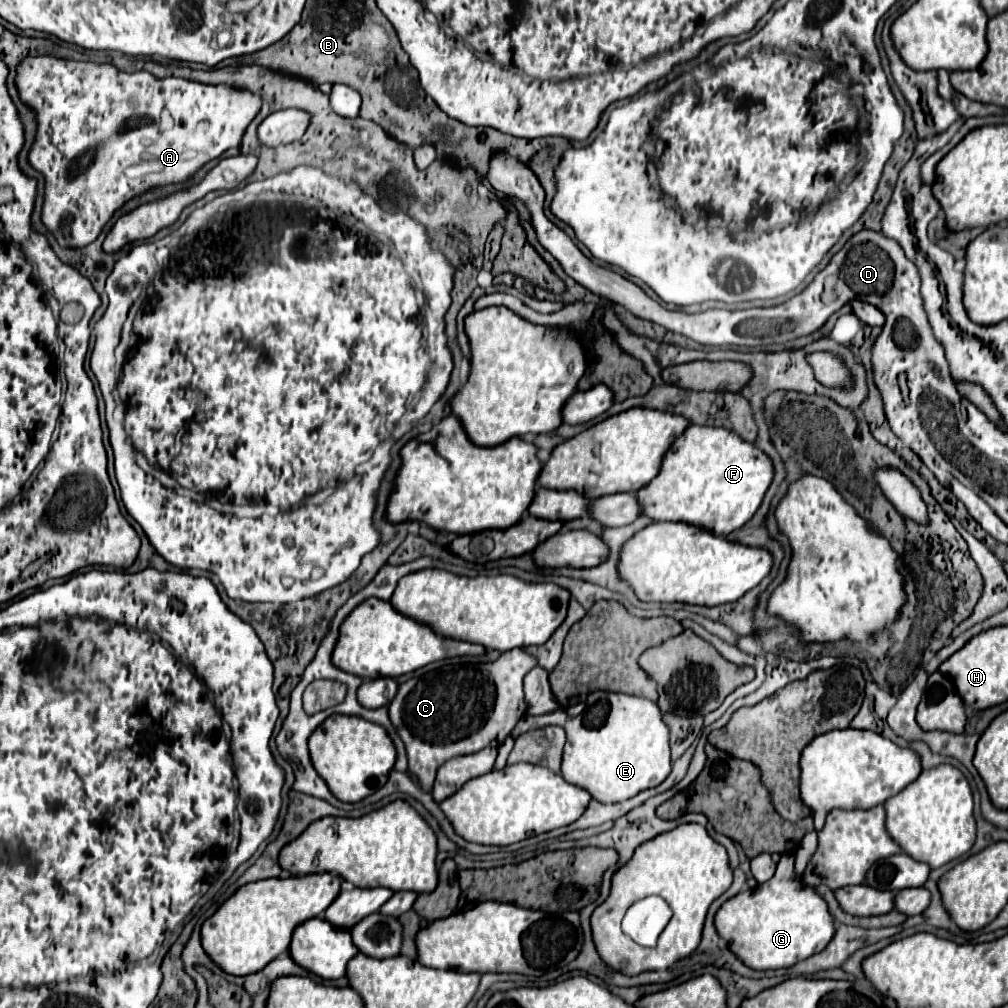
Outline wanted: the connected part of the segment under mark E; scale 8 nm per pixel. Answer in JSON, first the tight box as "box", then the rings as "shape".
{"box":[512,690,672,804],"shape":[[[596,690],[588,694],[586,710],[570,718],[566,714],[526,716],[512,730],[512,736],[534,730],[536,726],[558,724],[566,730],[566,746],[562,758],[562,776],[576,786],[582,786],[594,800],[604,804],[624,802],[642,790],[654,788],[672,772],[670,758],[670,730],[662,718],[656,702],[632,694],[616,694]]]}

